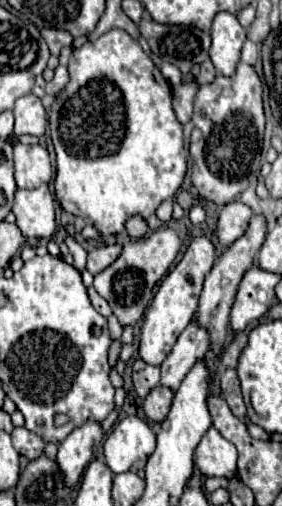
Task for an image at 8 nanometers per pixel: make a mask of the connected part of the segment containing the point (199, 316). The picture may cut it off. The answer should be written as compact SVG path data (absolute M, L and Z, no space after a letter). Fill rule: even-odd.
M252 216L246 234L224 250L224 254L216 260L210 274L206 276L200 304L198 304L198 310L194 314L194 322L200 328L206 328L206 332L210 336L210 350L214 354L220 354L224 350L224 342L228 338L228 316L230 316L230 308L234 304L238 284L240 284L242 276L246 274L246 270L250 270L254 266L256 254L258 254L260 246L264 244L264 236L266 236L266 220L262 216Z

